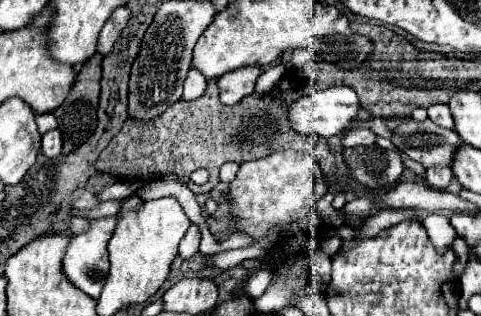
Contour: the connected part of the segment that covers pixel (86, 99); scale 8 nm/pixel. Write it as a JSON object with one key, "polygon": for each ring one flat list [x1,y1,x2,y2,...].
{"polygon":[[95,54,89,58,89,62,83,66,83,70,77,74,77,80,71,88,71,94,67,96,65,104,57,108,53,114,59,122,61,136,63,136,63,152,69,154,75,148,79,148,83,142,87,142,97,126,97,106,99,106,99,80,101,80,101,60,103,56]]}

